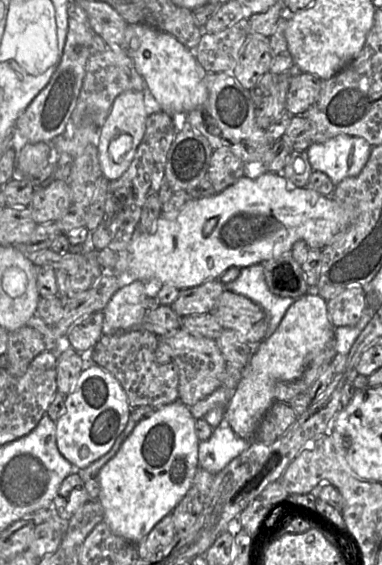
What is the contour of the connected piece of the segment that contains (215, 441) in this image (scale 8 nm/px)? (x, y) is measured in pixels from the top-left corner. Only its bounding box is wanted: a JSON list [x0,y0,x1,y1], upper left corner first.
[199,417,252,475]

